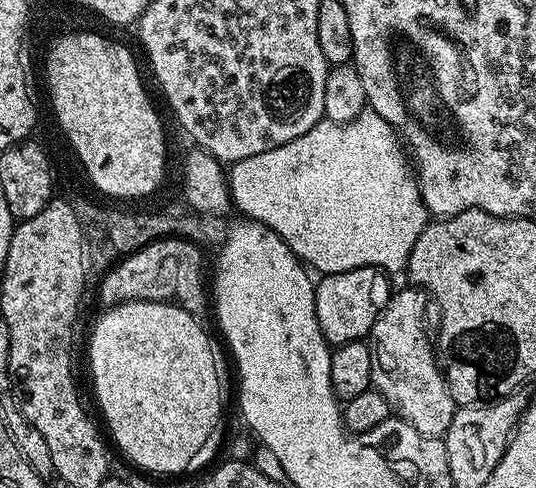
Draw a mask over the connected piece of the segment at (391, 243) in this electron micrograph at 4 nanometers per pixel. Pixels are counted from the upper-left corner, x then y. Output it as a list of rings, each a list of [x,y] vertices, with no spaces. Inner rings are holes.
[[[366,100],[347,118],[319,118],[302,136],[294,136],[294,140],[265,154],[241,157],[232,167],[235,191],[243,205],[269,222],[273,229],[288,232],[297,222],[308,233],[325,271],[351,266],[399,267],[414,244],[414,236],[418,236],[430,217],[430,203],[418,171],[418,150],[408,143],[407,133],[376,102]]]

